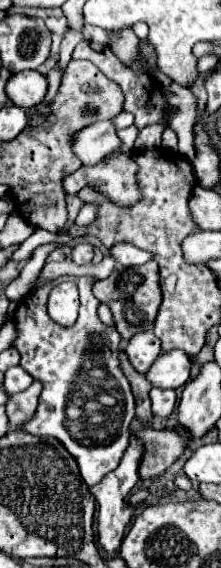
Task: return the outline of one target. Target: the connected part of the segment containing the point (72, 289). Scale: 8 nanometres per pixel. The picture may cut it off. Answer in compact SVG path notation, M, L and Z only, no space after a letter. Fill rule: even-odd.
M63 282L51 290L47 311L53 321L61 326L70 327L77 320L79 306L77 286L73 282Z

